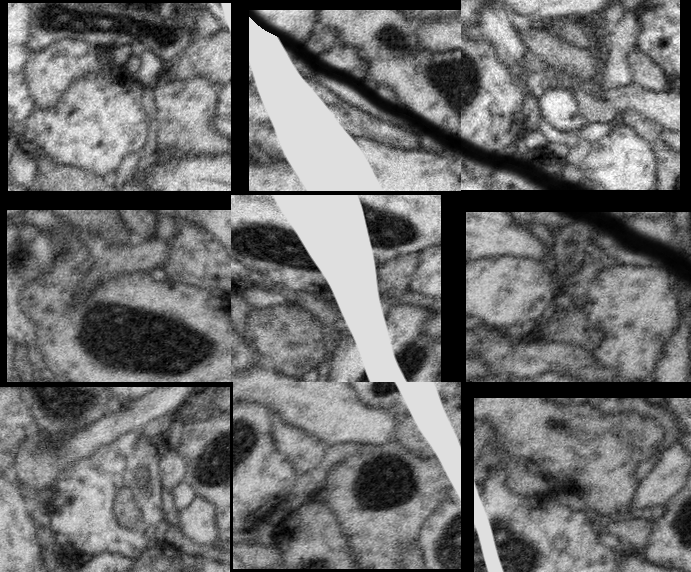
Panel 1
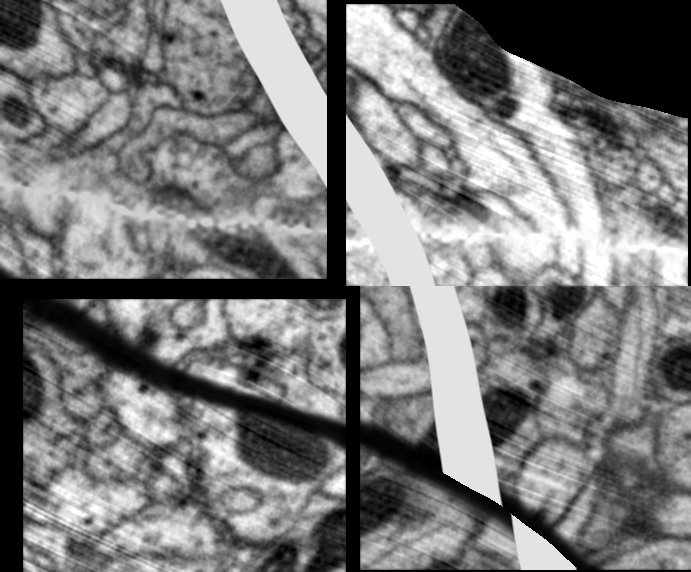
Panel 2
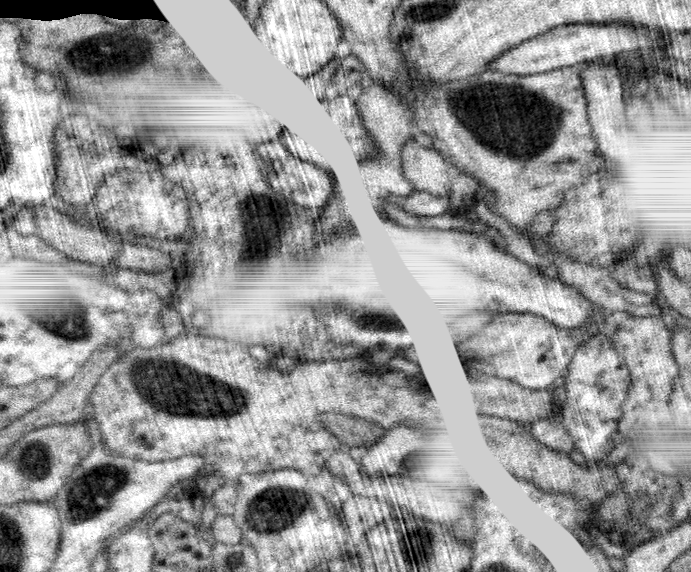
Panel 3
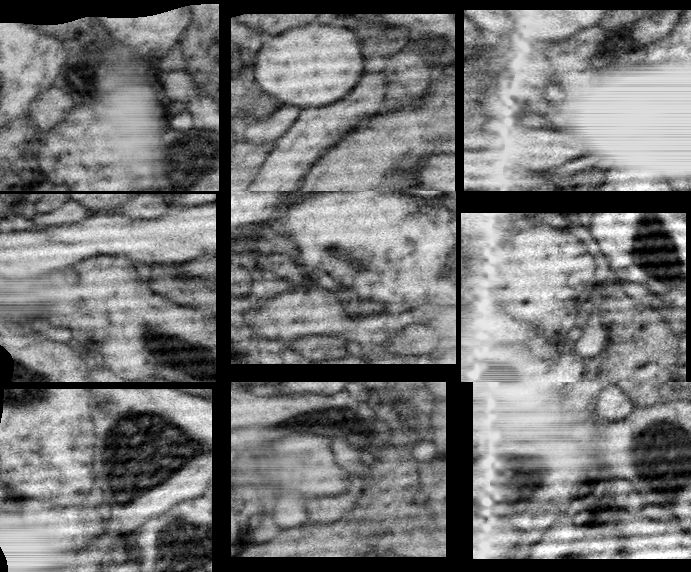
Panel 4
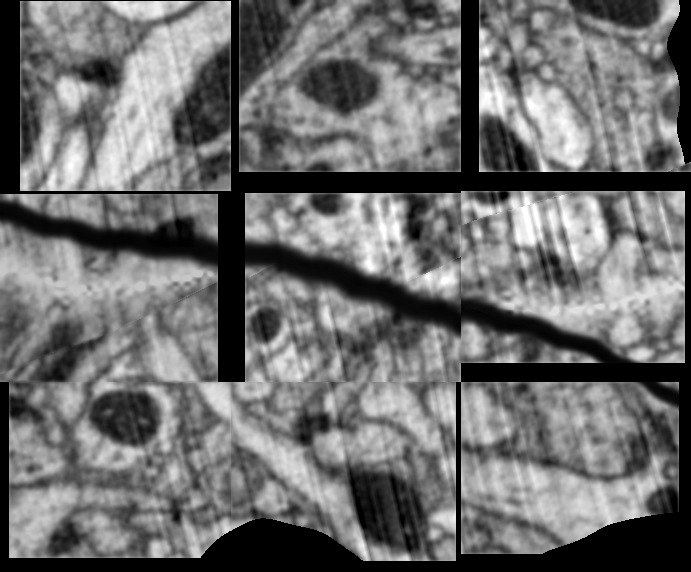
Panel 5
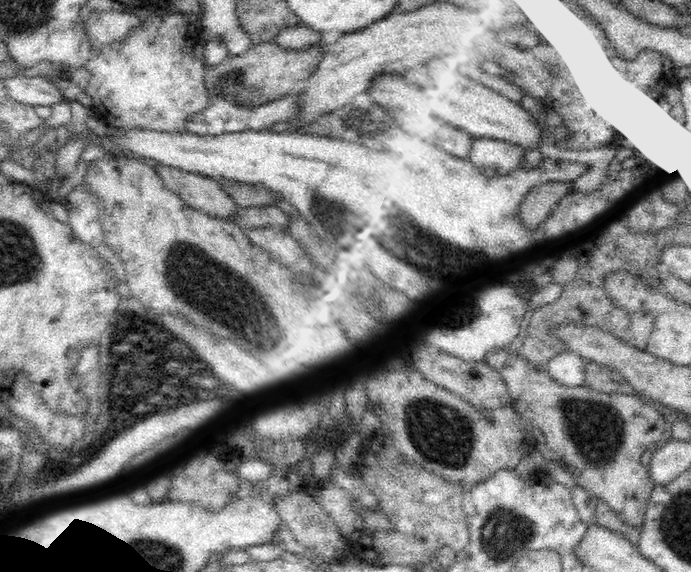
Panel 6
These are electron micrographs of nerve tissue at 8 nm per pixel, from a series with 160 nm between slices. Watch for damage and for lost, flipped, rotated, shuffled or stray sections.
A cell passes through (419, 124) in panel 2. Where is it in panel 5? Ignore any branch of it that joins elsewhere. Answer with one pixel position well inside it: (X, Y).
(364, 443)

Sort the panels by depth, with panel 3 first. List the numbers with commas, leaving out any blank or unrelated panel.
3, 1, 6, 4, 5, 2

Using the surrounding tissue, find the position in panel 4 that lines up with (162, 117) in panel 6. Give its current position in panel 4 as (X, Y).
(133, 209)

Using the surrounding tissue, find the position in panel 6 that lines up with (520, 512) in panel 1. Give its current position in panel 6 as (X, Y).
(526, 483)

